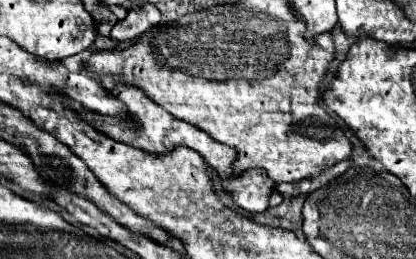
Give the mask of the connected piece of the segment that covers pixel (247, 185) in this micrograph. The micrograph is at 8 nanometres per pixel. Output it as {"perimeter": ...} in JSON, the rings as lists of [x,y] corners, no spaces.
{"perimeter":[[[249,169],[241,175],[233,175],[223,181],[225,189],[233,195],[233,201],[251,214],[261,213],[269,207],[275,183],[263,169]]]}

